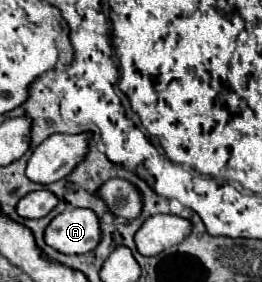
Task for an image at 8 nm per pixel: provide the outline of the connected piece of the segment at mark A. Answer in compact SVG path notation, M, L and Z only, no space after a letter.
M66 209L46 227L46 243L62 253L88 253L100 243L100 219L92 209Z

